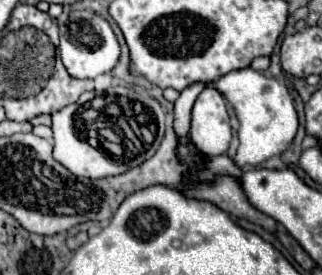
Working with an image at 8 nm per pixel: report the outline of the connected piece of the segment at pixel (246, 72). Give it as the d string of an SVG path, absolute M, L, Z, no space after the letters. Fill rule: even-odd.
M242 68L236 72L228 72L228 76L212 82L212 86L220 88L224 98L228 98L228 102L236 108L236 116L240 120L240 146L234 156L234 164L238 168L246 164L258 166L260 162L282 154L292 144L298 130L298 112L286 86L280 84L276 78L268 78L252 68Z

